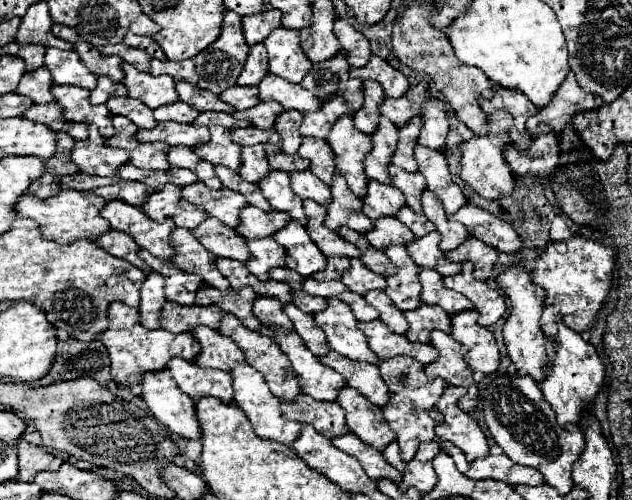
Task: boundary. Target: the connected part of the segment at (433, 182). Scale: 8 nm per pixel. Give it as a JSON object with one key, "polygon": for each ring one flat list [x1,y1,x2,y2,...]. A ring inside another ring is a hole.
{"polygon":[[416,145,414,159,418,163,418,171,426,177,428,189,438,195,446,213,450,215,450,213,458,211,458,207,462,207,462,203,466,203,466,197,462,195,460,187,452,181,444,153]]}

